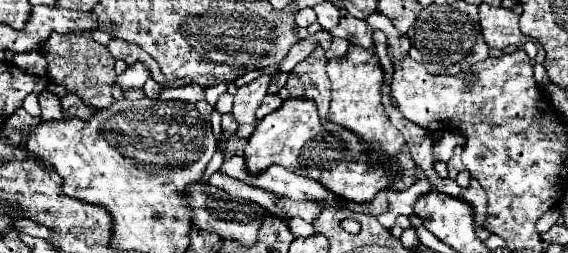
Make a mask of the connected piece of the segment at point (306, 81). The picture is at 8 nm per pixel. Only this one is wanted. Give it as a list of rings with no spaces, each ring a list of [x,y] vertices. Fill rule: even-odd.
[[[319,45],[313,49],[313,53],[307,59],[295,65],[285,85],[291,97],[313,99],[321,119],[329,117],[329,77],[325,67],[327,67],[327,57],[323,47]]]

